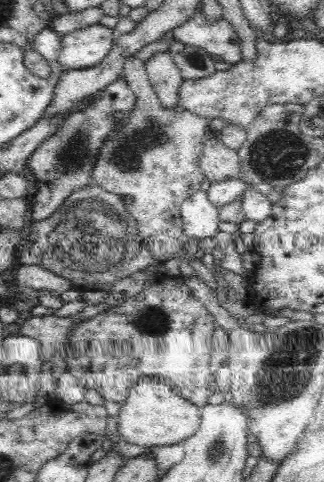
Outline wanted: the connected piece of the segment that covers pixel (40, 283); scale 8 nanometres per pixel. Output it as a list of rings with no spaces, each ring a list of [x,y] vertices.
[[[20,266],[17,269],[16,284],[27,291],[57,291],[57,295],[72,289],[69,281],[36,266]]]

